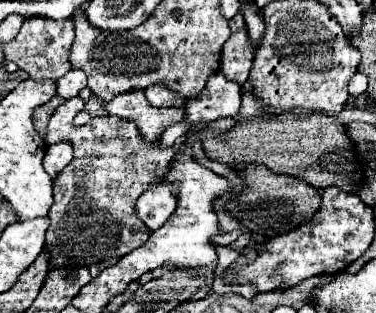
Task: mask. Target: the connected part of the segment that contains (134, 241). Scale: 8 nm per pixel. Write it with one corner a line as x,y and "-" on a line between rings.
68,99
60,107
56,107
56,111
52,113
52,117
48,121
46,135
44,135
47,145
65,140
74,147
72,163
64,171
60,171
60,175
56,175
56,179
52,181
56,205
52,205
48,211
50,227
46,231
46,245
52,255
50,267
70,265
70,263
74,263
74,259
78,259
76,265
100,263
100,261
106,261
112,257
124,257
132,249
144,245
150,231
136,217
134,203
150,183
162,181
162,175
166,173
166,165
174,157
174,149
160,149
158,141
154,141
154,143
142,141
140,133
136,131
136,125
132,121
126,121
120,117
102,115
102,117
88,121
82,127
74,127
72,125
74,105
76,105
76,99
74,99
74,103
72,103
72,99

